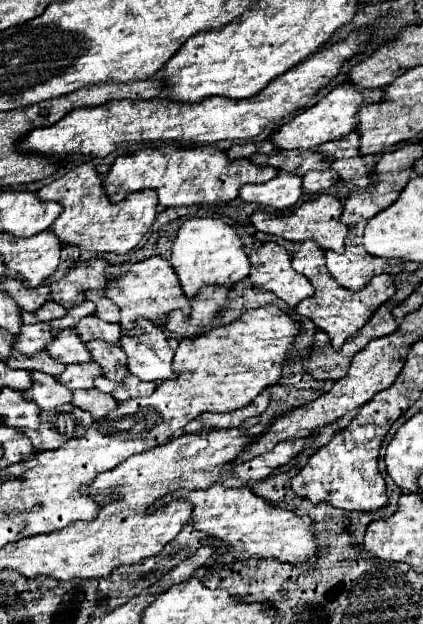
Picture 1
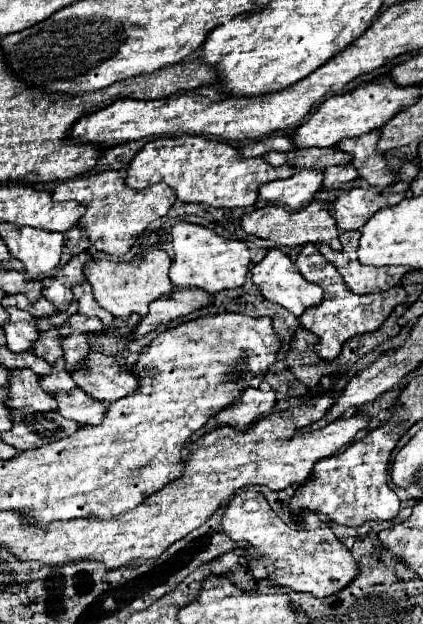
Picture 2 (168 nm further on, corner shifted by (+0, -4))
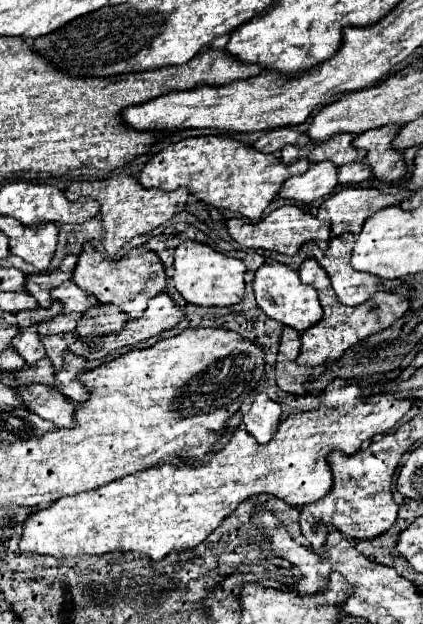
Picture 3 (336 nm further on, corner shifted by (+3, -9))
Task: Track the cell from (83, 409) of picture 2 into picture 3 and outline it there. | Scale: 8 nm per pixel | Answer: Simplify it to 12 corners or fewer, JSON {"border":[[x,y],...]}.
{"border":[[44,386],[18,390],[26,408],[74,428],[74,402]]}

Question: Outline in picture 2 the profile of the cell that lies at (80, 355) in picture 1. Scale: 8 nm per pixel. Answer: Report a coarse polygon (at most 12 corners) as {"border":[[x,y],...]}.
{"border":[[58,329],[41,332],[33,353],[49,363],[61,359]]}

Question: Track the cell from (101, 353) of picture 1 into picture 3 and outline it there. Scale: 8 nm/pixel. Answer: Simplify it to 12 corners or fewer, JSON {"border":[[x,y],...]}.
{"border":[[76,334],[44,336],[48,358],[56,370],[64,366],[64,352]]}

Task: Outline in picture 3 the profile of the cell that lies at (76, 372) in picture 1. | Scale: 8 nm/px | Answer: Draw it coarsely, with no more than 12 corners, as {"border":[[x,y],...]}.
{"border":[[48,358],[20,372],[24,384],[54,386]]}

